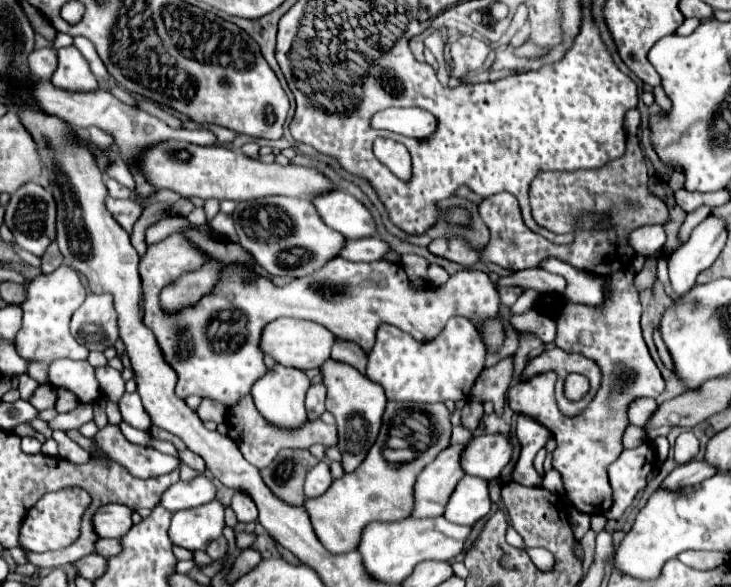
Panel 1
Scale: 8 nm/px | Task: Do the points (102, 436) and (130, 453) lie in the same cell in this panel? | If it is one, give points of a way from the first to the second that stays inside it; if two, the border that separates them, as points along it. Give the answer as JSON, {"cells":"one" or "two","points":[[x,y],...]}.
{"cells":"one","points":[[110,449]]}

